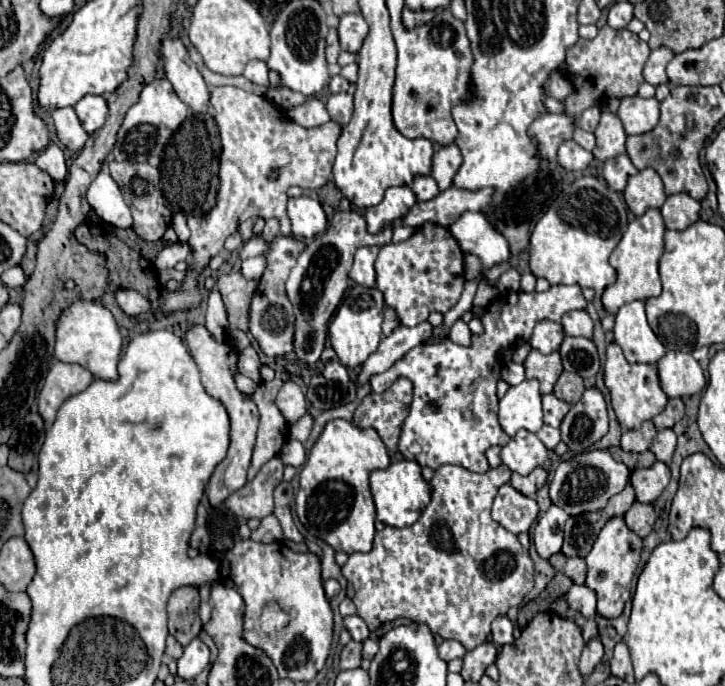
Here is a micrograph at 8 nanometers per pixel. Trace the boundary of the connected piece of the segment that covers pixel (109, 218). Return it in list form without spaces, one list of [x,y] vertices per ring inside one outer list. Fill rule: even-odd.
[[[103,169],[89,185],[87,201],[105,223],[121,229],[129,229],[133,225],[131,211],[123,201],[123,195],[107,169]]]

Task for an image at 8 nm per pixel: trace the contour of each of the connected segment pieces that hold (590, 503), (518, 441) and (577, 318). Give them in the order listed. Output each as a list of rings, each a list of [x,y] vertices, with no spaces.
[[[585,451],[575,455],[573,461],[561,461],[551,483],[549,483],[549,497],[551,503],[561,507],[567,515],[577,517],[583,513],[591,513],[591,511],[601,511],[607,501],[621,493],[629,481],[629,469],[615,461],[609,451]]]
[[[519,431],[501,449],[501,463],[519,475],[529,475],[535,467],[541,467],[545,459],[547,459],[545,445],[537,439],[535,433],[529,431]]]
[[[569,311],[563,315],[561,323],[563,323],[565,335],[585,337],[585,339],[593,337],[593,321],[587,315],[587,311]]]

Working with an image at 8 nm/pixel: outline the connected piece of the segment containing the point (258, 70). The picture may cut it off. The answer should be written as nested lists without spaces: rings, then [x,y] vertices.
[[[251,61],[247,67],[245,67],[245,73],[243,73],[247,79],[251,79],[253,83],[260,85],[270,86],[269,82],[269,68],[263,63],[263,61]]]

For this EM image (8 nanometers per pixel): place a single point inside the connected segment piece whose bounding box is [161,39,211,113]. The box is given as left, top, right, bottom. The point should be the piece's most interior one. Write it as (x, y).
(188, 83)

